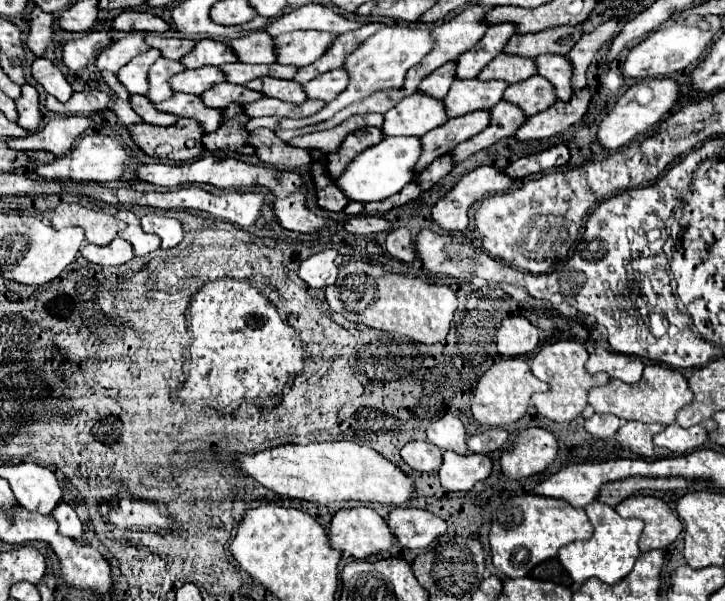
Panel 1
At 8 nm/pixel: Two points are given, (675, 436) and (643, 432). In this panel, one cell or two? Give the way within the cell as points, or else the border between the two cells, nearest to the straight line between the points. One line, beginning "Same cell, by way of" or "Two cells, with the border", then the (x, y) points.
Two cells, with the border (666, 426), (664, 431), (655, 435), (653, 443), (657, 447), (669, 450), (671, 455)

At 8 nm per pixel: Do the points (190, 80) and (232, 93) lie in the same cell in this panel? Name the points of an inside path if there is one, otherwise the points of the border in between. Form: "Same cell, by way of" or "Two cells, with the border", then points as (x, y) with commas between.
Two cells, with the border (201, 96), (205, 91), (225, 80)

